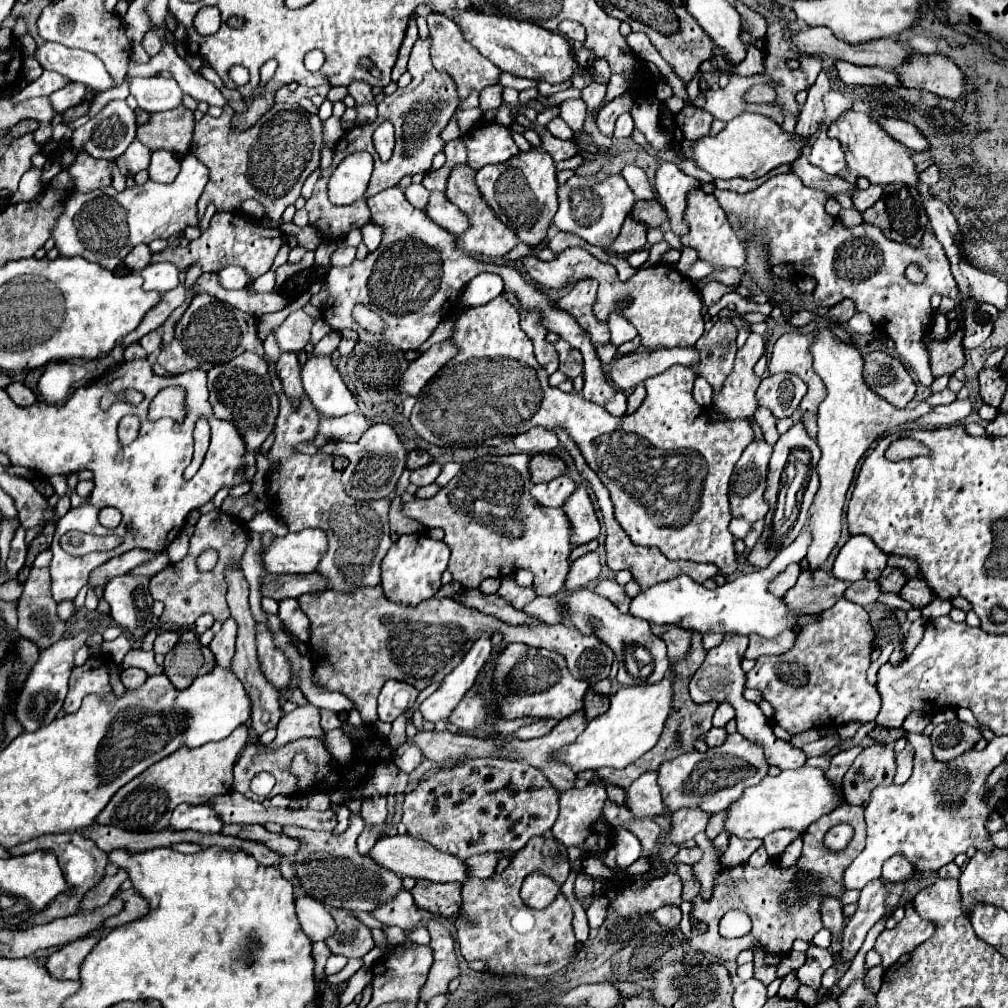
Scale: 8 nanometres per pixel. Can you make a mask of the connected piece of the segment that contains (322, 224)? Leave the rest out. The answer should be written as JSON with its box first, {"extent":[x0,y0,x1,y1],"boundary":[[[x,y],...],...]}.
{"extent":[305,167,367,239],"boundary":[[[331,167],[321,171],[319,181],[315,183],[313,197],[305,203],[309,211],[309,223],[315,225],[325,239],[345,237],[351,229],[359,229],[367,223],[367,203],[359,201],[353,205],[337,207],[327,197],[327,183],[331,177]]]}

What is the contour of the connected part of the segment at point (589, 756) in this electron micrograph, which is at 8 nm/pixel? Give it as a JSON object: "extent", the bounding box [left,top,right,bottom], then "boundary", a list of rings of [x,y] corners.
{"extent":[555,673,675,773],"boundary":[[[669,673],[667,677],[663,677],[653,685],[641,683],[641,685],[621,687],[611,697],[609,709],[603,715],[595,717],[579,735],[579,739],[575,739],[575,743],[559,751],[559,755],[555,757],[569,763],[575,773],[585,769],[595,771],[599,767],[625,769],[629,763],[635,763],[643,753],[655,747],[663,731],[663,725],[669,713],[673,711],[673,681],[675,675]]]}

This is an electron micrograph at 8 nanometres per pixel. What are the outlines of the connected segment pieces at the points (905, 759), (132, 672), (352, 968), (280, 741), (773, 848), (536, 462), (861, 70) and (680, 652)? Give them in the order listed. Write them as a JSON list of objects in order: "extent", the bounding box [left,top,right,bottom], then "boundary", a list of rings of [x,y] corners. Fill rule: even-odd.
[{"extent":[893,749,913,783],"boundary":[[[903,749],[903,751],[895,753],[895,763],[897,763],[897,773],[893,777],[893,783],[905,783],[911,777],[913,753],[909,749]]]},{"extent":[121,669,147,689],"boundary":[[[123,669],[123,673],[121,673],[121,683],[127,689],[141,687],[145,681],[147,681],[147,673],[143,669]]]},{"extent":[327,959,363,985],"boundary":[[[349,959],[345,967],[336,974],[327,977],[327,982],[332,985],[337,985],[345,980],[351,978],[361,967],[363,966],[363,960]]]},{"extent":[259,705,323,751],"boundary":[[[305,705],[305,707],[297,707],[289,715],[283,715],[283,719],[277,725],[277,737],[273,739],[273,743],[269,743],[269,745],[259,743],[259,747],[267,749],[267,751],[277,751],[279,747],[283,747],[289,741],[295,741],[299,737],[317,737],[319,741],[323,741],[323,729],[319,725],[317,707]]]},{"extent":[763,829,799,857],"boundary":[[[783,829],[783,831],[775,831],[771,835],[767,835],[763,839],[765,843],[765,849],[769,853],[769,857],[779,857],[783,853],[783,849],[797,837],[799,833],[797,831],[791,831],[791,829]]]},{"extent":[531,455,567,483],"boundary":[[[533,455],[531,457],[531,477],[533,483],[547,483],[559,475],[567,473],[567,465],[557,455]]]},{"extent":[837,61,901,87],"boundary":[[[837,61],[837,71],[847,85],[891,85],[901,87],[899,75],[895,71],[885,71],[881,67],[859,67],[853,63]]]},{"extent":[651,627,691,663],"boundary":[[[651,627],[651,631],[667,643],[671,663],[687,657],[691,647],[691,631],[679,631],[679,627]]]}]

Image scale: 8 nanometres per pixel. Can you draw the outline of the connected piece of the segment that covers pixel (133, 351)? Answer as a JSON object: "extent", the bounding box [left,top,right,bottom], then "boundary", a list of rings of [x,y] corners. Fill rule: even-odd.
{"extent":[124,342,147,361],"boundary":[[[139,342],[133,343],[132,345],[128,346],[124,352],[125,361],[132,361],[134,359],[143,359],[146,357],[147,353],[139,344]]]}

